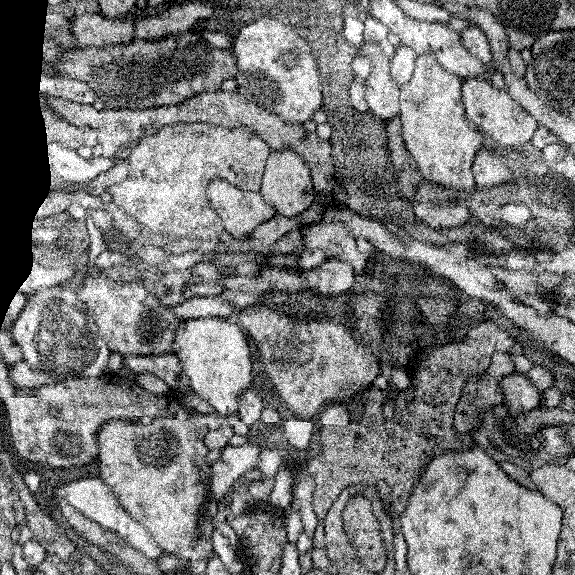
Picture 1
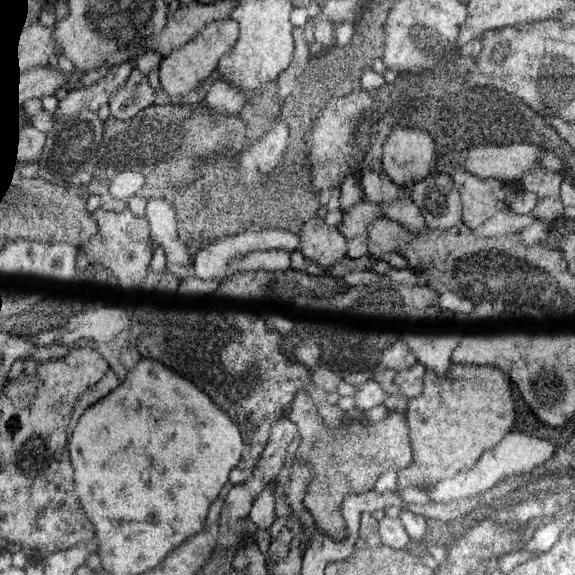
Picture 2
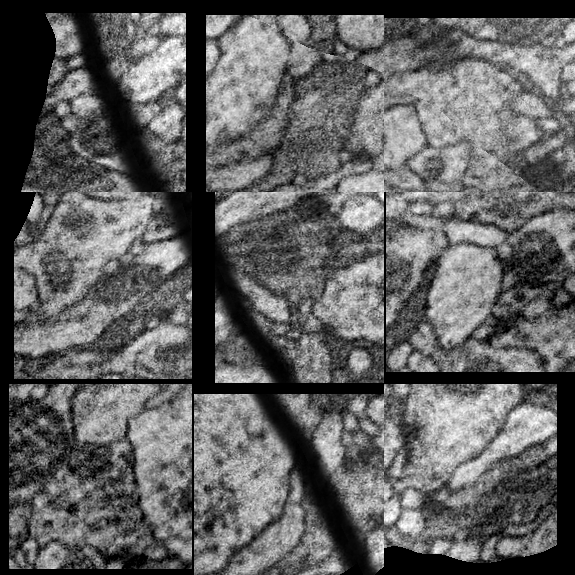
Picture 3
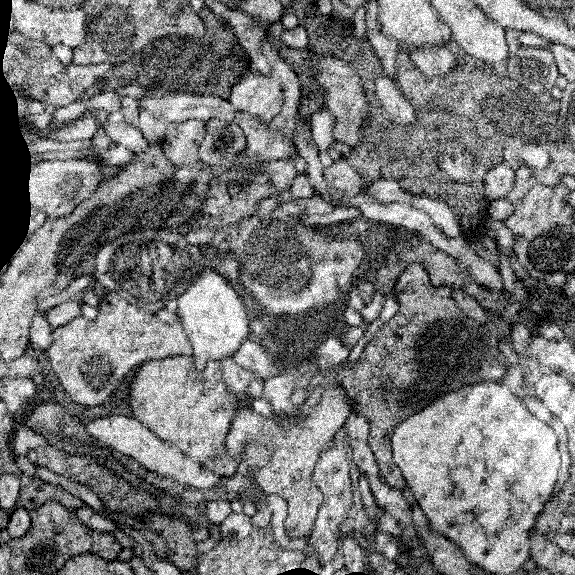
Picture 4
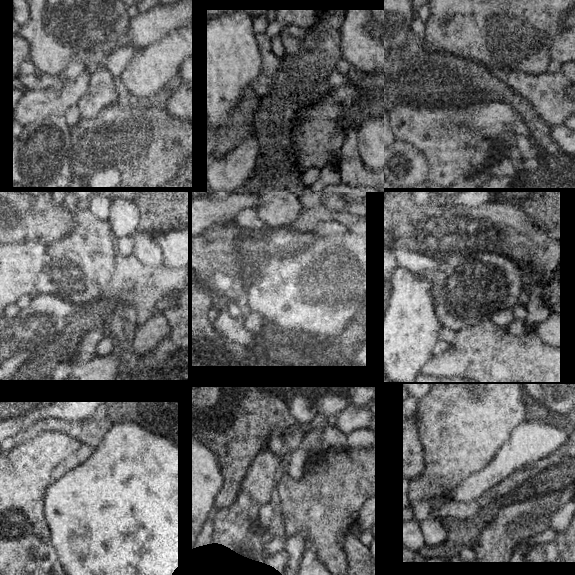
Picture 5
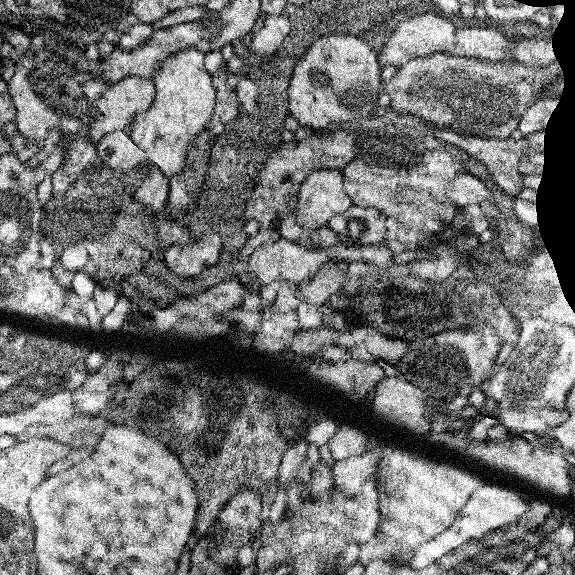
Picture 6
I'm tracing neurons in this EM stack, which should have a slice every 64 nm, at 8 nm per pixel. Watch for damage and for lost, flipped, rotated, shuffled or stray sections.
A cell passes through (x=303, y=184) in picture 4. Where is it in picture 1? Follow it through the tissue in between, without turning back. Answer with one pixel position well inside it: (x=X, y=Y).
(x=309, y=259)

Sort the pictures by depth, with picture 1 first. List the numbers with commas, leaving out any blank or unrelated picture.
1, 3, 6, 5, 2, 4

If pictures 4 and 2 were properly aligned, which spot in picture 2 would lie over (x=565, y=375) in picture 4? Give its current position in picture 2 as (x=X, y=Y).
(x=76, y=345)

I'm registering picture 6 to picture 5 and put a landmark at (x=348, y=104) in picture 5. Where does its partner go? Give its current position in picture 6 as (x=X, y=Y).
(x=292, y=154)

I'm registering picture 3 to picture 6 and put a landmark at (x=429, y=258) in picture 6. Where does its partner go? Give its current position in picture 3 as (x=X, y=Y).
(x=510, y=189)

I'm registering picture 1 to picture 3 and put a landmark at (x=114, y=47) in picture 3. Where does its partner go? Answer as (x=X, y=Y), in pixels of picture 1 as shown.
(x=546, y=90)

